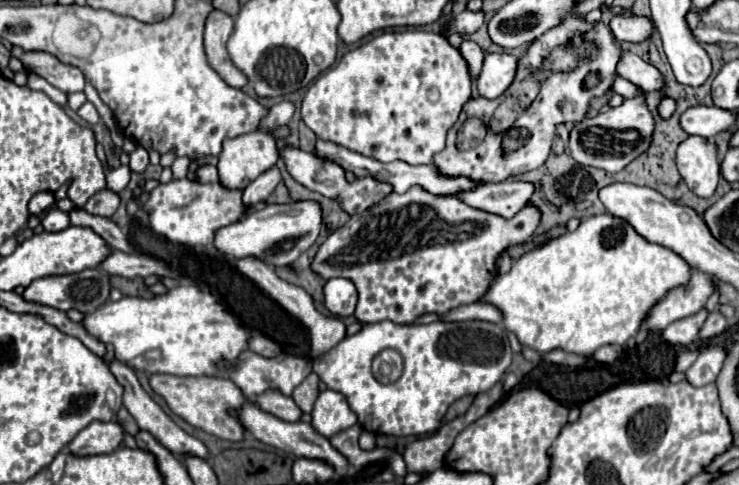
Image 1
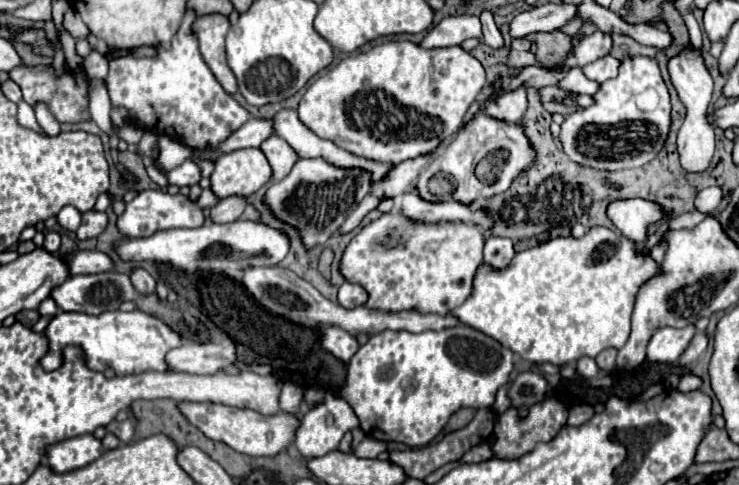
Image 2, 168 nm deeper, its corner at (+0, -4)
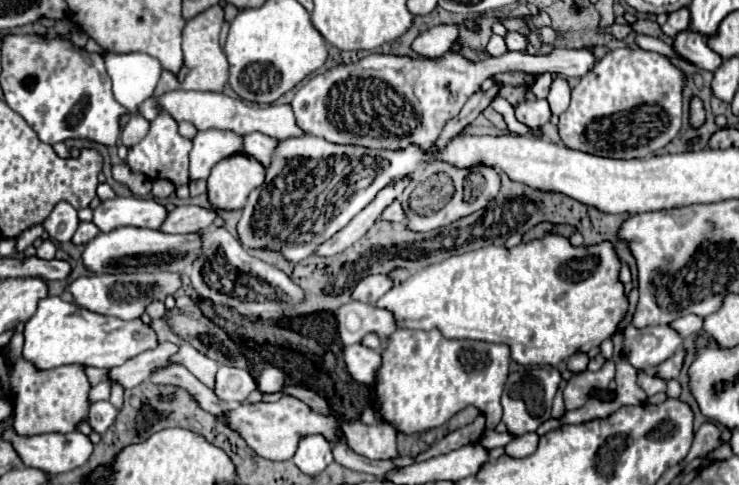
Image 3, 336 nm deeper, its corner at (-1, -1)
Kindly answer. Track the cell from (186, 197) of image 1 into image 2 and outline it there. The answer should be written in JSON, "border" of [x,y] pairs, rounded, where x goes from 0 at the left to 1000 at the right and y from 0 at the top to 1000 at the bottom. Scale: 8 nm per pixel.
{"border":[[[200,390],[189,394],[173,423],[168,443],[160,447],[160,472],[162,480],[173,489],[200,489],[200,480],[211,480],[211,472],[241,472],[241,468],[271,468],[276,464],[276,431],[284,431],[298,414],[284,390],[273,390],[271,406],[260,414],[257,406],[238,398],[230,402],[219,390]]]}

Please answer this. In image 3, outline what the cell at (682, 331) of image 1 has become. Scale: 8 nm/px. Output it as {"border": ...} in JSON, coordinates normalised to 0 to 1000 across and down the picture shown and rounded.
{"border":[[[848,672],[843,680],[840,738],[870,767],[881,767],[924,709],[922,693],[905,672]]]}

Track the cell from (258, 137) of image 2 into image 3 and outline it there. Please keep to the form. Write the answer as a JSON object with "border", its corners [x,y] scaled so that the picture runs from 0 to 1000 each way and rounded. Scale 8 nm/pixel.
{"border":[[[277,268],[267,272],[261,285],[258,338],[256,338],[256,371],[280,371],[286,346],[315,318],[329,309],[329,289],[323,276],[310,268]]]}

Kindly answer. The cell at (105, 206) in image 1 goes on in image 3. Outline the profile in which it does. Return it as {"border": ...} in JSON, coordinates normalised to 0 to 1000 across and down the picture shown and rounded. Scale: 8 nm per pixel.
{"border":[[[110,458],[96,499],[99,499],[99,503],[118,503],[118,499],[126,495],[131,482],[134,482],[134,474],[131,474],[131,466],[129,466],[126,458]]]}

